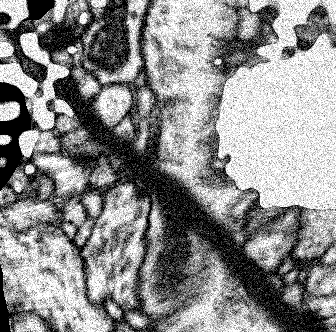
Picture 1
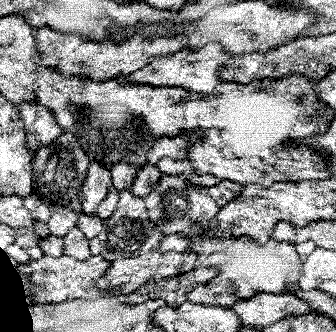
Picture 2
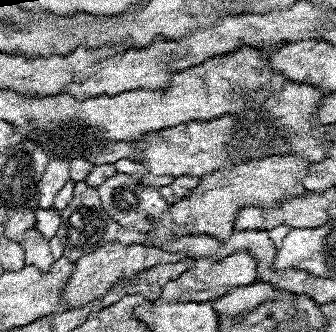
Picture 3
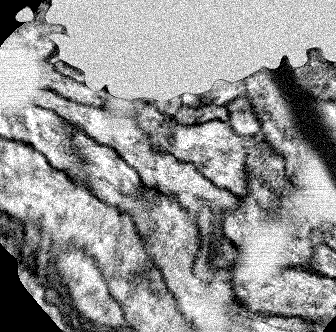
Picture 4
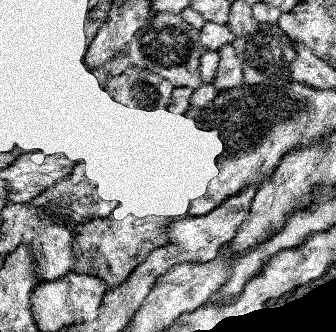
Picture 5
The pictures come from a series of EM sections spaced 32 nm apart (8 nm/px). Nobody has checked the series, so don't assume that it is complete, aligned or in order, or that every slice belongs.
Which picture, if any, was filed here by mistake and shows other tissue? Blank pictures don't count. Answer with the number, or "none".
1

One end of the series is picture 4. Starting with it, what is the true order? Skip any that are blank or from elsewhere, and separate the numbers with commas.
4, 3, 2, 5

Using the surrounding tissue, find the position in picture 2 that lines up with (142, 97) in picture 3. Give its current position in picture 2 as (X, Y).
(182, 94)

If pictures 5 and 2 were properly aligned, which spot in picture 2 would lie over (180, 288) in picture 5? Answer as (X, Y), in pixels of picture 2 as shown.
(254, 30)

